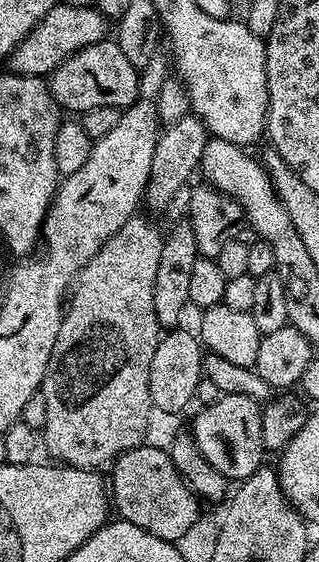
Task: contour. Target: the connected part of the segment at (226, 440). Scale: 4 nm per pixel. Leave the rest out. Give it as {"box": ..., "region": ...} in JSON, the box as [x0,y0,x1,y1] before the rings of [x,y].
{"box":[189,394,265,482],"region":[[[241,394],[232,396],[220,395],[217,402],[198,409],[195,425],[189,428],[195,438],[195,444],[209,458],[209,462],[228,481],[242,482],[249,479],[264,463],[265,449],[261,442],[261,414],[263,409],[260,401],[245,398]]]}

